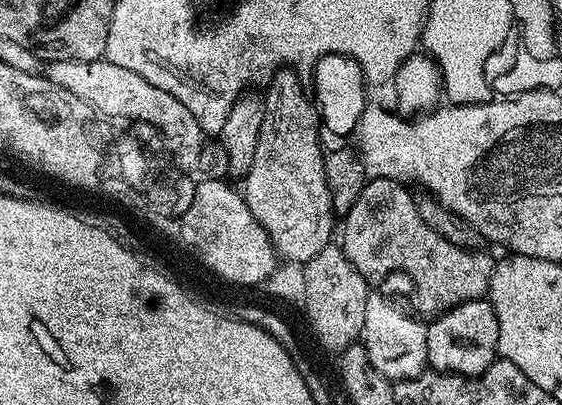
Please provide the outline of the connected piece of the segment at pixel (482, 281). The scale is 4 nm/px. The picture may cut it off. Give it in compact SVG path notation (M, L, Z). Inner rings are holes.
M381 176L369 179L343 217L342 247L358 274L373 278L405 272L416 291L415 311L424 318L435 318L462 302L487 297L493 257L488 257L487 251L459 248L446 242L446 238L438 238L438 234L422 222L413 193L404 188L407 187L399 180Z

